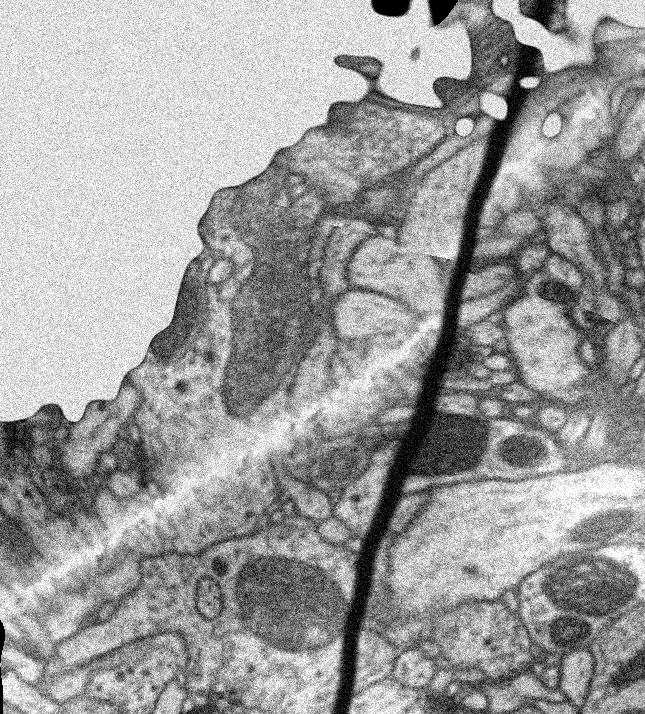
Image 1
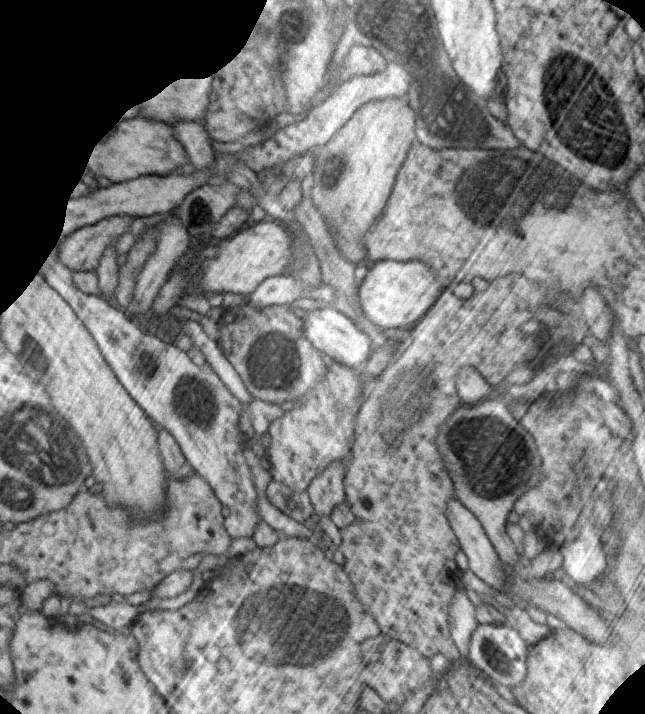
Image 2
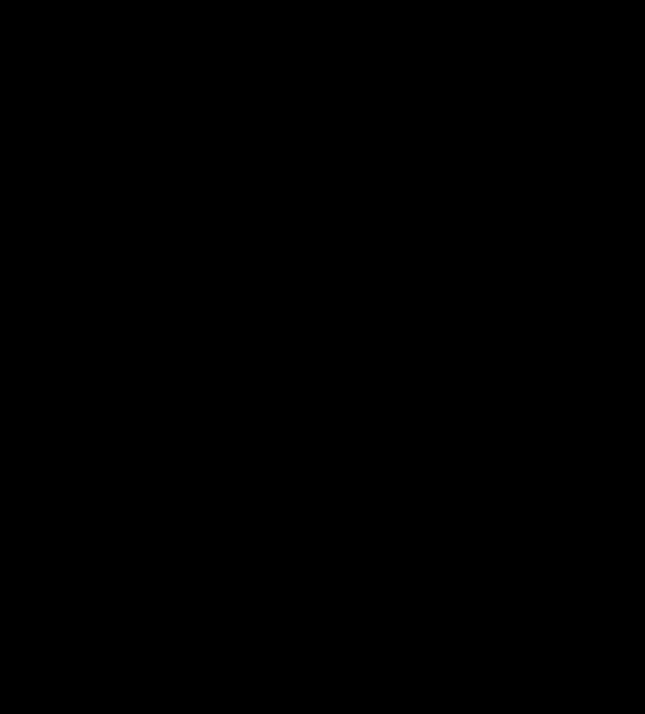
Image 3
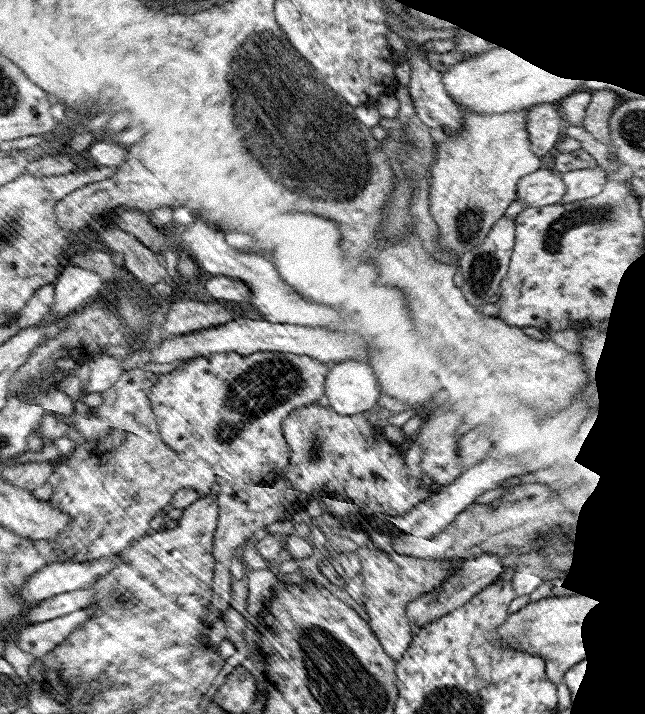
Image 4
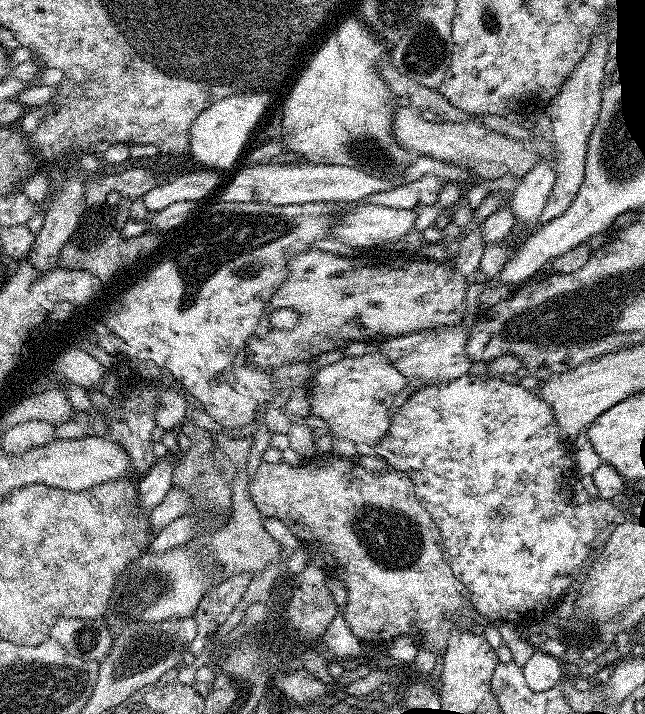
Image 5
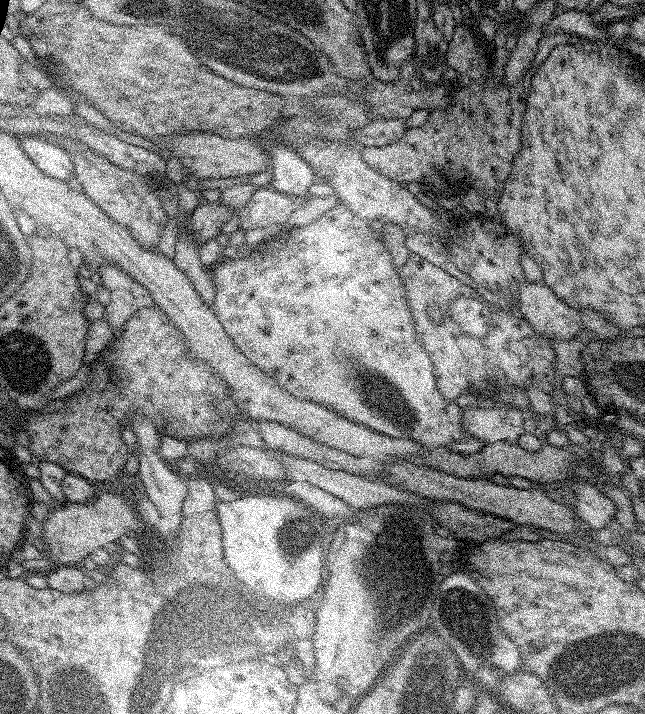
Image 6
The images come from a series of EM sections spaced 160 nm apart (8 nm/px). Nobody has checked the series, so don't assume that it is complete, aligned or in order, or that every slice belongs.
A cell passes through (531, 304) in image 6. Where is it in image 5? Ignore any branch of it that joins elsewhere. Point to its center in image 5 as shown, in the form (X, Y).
(435, 356)

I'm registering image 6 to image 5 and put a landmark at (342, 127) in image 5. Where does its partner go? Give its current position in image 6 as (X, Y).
(388, 531)

